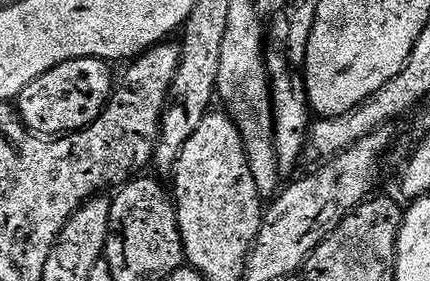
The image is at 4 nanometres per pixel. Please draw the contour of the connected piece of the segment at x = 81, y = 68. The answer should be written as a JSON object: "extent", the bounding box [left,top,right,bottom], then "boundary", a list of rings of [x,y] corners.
{"extent":[18,57,110,135],"boundary":[[[83,57],[62,63],[43,73],[20,92],[18,112],[24,126],[37,135],[67,135],[93,125],[110,100],[109,62]]]}

